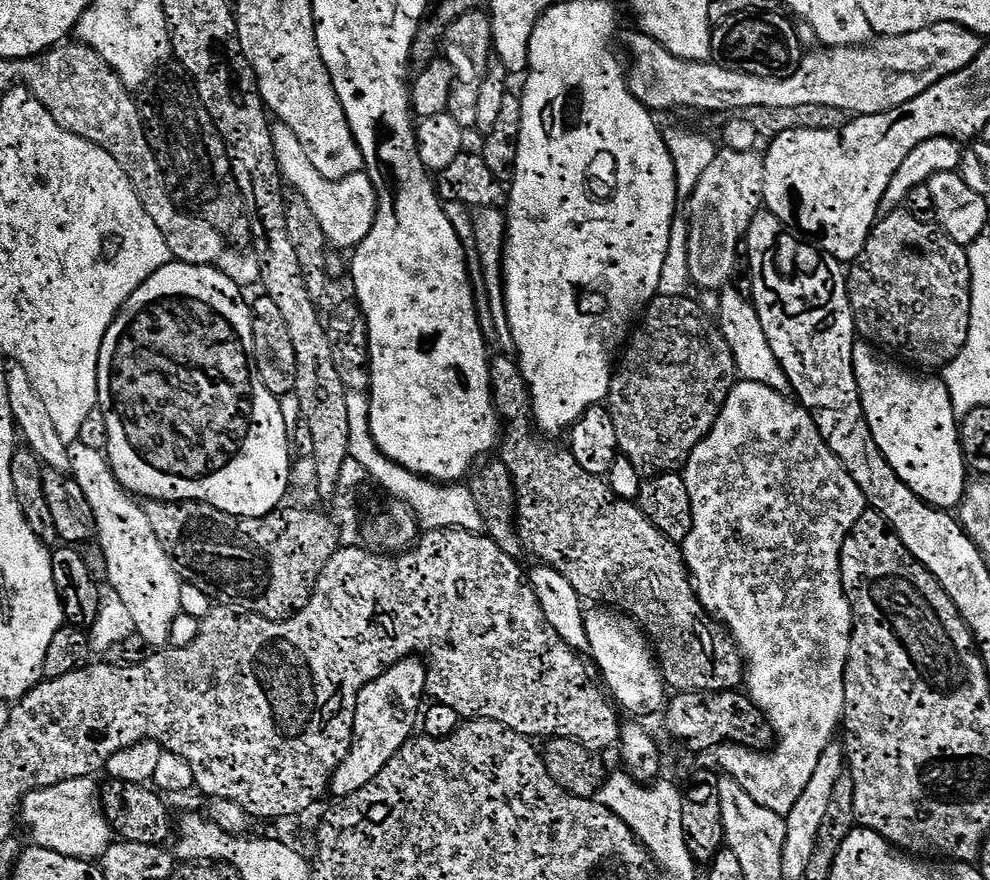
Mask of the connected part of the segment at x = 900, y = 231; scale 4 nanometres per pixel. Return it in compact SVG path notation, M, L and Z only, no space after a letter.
M908 210L889 212L877 219L862 254L847 269L856 334L877 349L889 348L905 365L943 370L968 337L972 301L968 254L939 227L923 224L904 211Z

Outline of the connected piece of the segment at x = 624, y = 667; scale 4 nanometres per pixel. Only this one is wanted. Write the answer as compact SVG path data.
M592 606L584 612L584 626L586 635L589 638L589 653L592 658L591 663L600 667L600 672L604 675L604 684L612 691L612 696L629 712L629 717L642 718L638 716L652 716L661 711L666 704L666 685L664 673L660 670L660 665L650 647L650 641L643 631L635 623L621 618L615 611L604 606Z

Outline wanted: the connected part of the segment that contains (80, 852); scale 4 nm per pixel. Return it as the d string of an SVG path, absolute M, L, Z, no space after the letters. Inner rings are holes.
M83 776L42 790L26 794L18 809L18 820L28 831L33 845L70 858L96 862L104 855L109 844L113 843L114 833L100 806L100 788L95 779Z

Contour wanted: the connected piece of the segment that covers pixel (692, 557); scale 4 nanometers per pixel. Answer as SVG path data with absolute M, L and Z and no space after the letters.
M740 380L733 384L726 402L716 415L716 421L712 423L712 429L708 431L704 441L688 455L688 462L682 469L692 507L692 529L682 541L682 551L684 563L688 565L688 574L692 578L692 587L696 589L696 597L700 600L701 606L708 611L709 616L724 625L728 635L740 649L746 665L746 695L758 705L762 714L766 714L776 735L776 743L769 752L751 752L739 744L720 745L724 752L715 749L714 760L717 764L715 767L727 779L736 782L750 798L754 798L758 806L766 806L766 810L774 810L774 814L783 817L787 817L794 802L802 798L802 790L806 790L814 769L818 767L818 758L822 758L826 746L833 743L835 736L832 735L835 732L837 735L844 719L844 671L852 641L852 607L848 597L844 595L840 577L840 551L854 522L858 522L858 518L862 518L866 510L862 490L850 478L848 471L840 465L830 446L826 446L811 412L795 399L787 400L788 398L783 392L775 392L768 386L749 380Z

